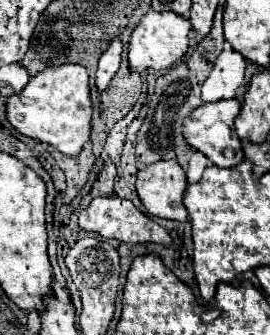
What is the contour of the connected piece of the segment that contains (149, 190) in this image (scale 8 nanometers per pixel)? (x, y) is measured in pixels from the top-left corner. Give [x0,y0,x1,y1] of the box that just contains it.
[137,160,189,222]

